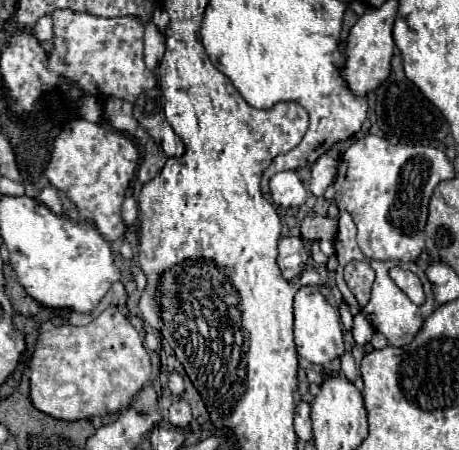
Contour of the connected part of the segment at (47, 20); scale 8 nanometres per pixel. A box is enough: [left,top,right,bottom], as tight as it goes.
[35,16,53,48]

